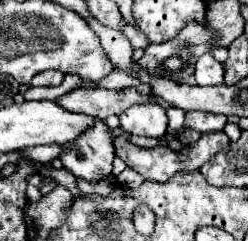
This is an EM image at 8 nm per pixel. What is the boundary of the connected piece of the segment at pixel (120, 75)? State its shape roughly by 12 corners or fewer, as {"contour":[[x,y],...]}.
{"contour":[[121,70],[109,76],[89,82],[93,88],[137,88],[145,95],[151,88],[137,78],[127,76]]}

